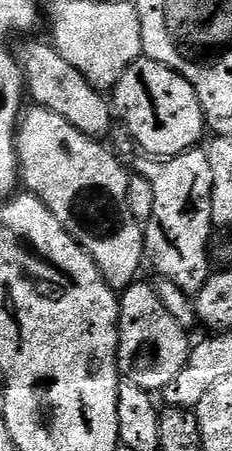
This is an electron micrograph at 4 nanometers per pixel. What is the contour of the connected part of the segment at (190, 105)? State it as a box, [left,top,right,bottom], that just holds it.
[113,60,205,158]

